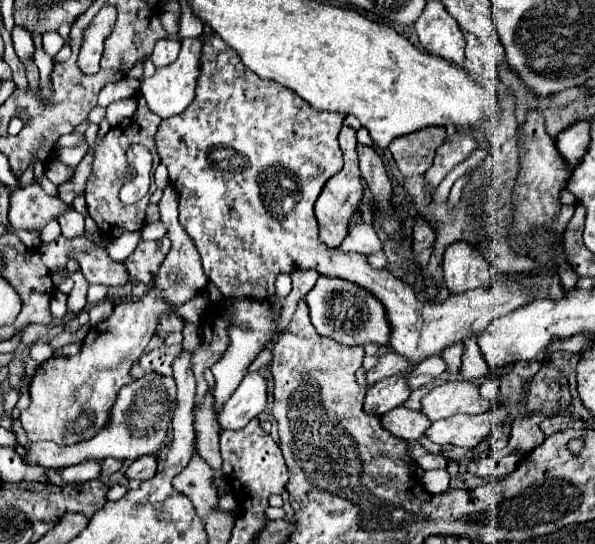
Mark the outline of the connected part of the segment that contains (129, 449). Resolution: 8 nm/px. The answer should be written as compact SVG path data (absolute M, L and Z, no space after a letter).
M146 372L144 378L138 378L136 382L124 386L118 394L118 400L112 408L110 414L110 424L102 428L94 438L60 448L54 442L34 442L28 446L26 456L22 458L30 466L42 466L42 468L62 468L62 466L72 466L80 464L84 460L104 460L108 456L112 458L128 458L136 460L146 454L156 454L158 448L166 440L168 426L172 422L172 412L176 404L176 388L174 380L160 376L156 372Z

